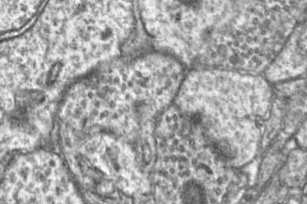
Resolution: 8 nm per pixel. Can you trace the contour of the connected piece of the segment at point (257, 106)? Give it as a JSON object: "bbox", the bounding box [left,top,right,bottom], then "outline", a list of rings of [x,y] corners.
{"bbox":[173,66,274,171],"outline":[[[194,66],[187,69],[173,104],[200,122],[209,141],[239,171],[260,154],[264,124],[274,97],[273,85],[263,74]]]}

